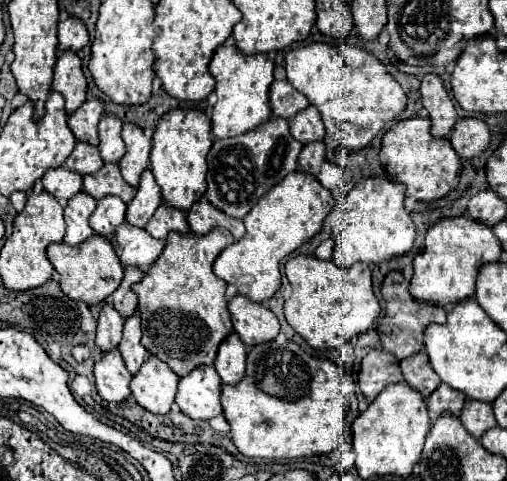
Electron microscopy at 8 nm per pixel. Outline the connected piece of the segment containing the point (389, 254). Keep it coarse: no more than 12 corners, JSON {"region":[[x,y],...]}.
{"region":[[360,181],[330,213],[334,263],[410,253],[404,185]]}

